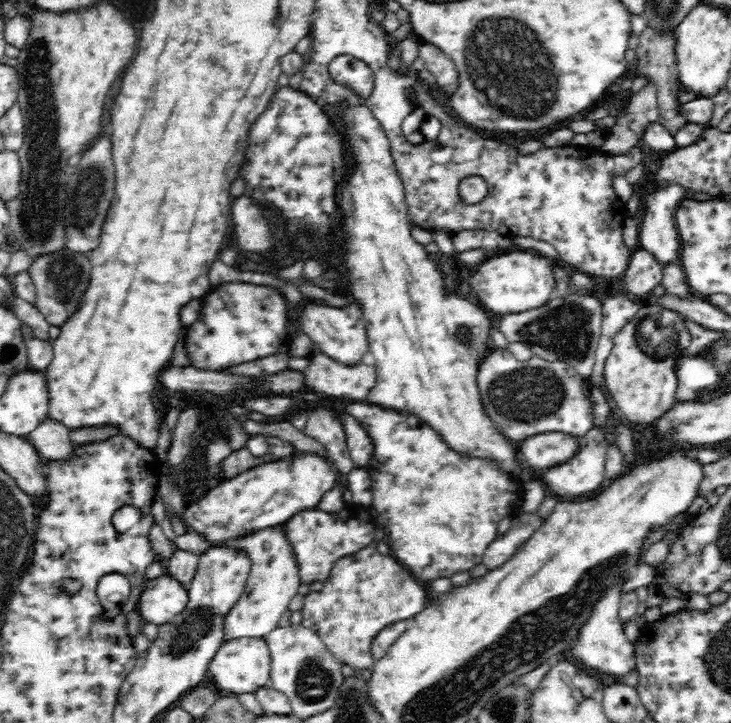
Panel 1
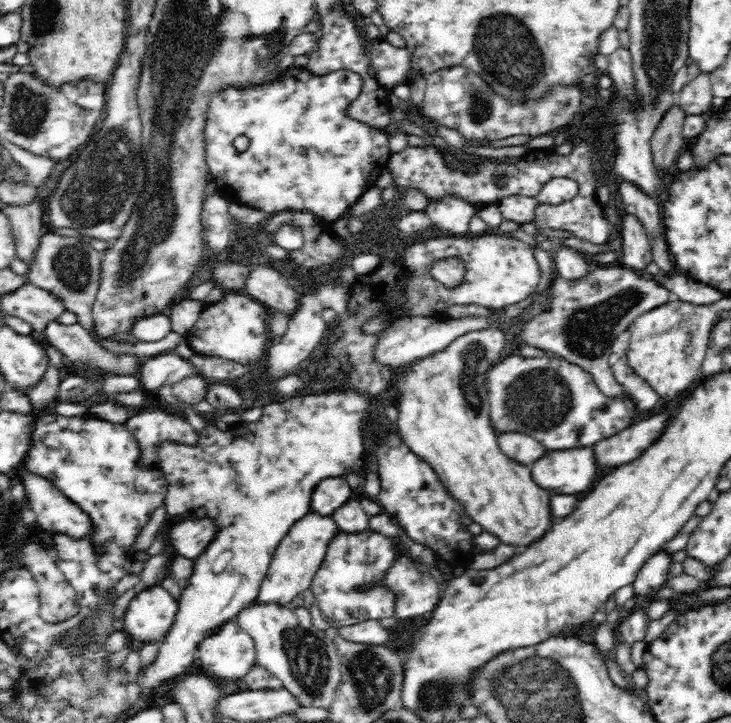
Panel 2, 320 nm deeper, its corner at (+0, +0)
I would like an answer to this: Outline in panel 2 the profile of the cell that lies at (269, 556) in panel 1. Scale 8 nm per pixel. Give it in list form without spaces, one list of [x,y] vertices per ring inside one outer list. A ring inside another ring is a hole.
[[[308,511],[300,520],[297,520],[284,535],[278,548],[275,548],[254,603],[285,606],[288,602],[292,602],[298,594],[308,590],[313,576],[322,562],[327,544],[336,531],[338,531],[337,524],[330,516],[322,516],[314,511]]]

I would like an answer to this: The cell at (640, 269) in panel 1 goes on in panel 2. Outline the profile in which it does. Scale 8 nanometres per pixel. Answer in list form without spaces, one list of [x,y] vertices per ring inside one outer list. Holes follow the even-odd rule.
[[[626,214],[620,228],[624,268],[634,273],[645,274],[646,266],[653,261],[653,252],[644,227],[638,223],[638,219]],[[640,270],[644,270],[644,272],[640,272]]]

